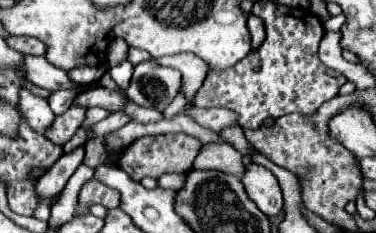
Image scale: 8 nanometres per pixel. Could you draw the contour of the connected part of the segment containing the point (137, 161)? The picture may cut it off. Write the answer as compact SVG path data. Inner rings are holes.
M184 133L143 136L127 146L127 150L119 162L119 168L127 170L127 174L133 180L141 180L145 176L159 178L161 174L169 174L169 172L187 172L193 166L193 160L195 160L201 145L199 140Z

